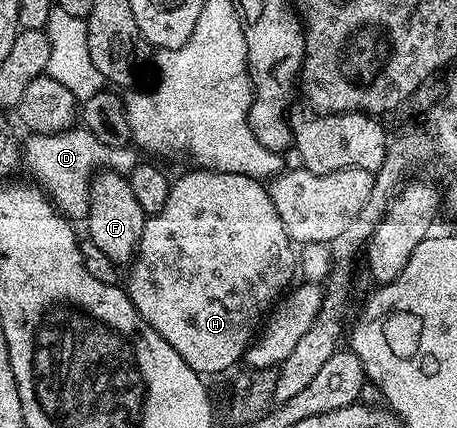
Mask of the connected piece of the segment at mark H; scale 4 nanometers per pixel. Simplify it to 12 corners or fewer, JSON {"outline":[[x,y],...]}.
{"outline":[[194,167],[124,288],[199,375],[291,288],[269,188]]}

